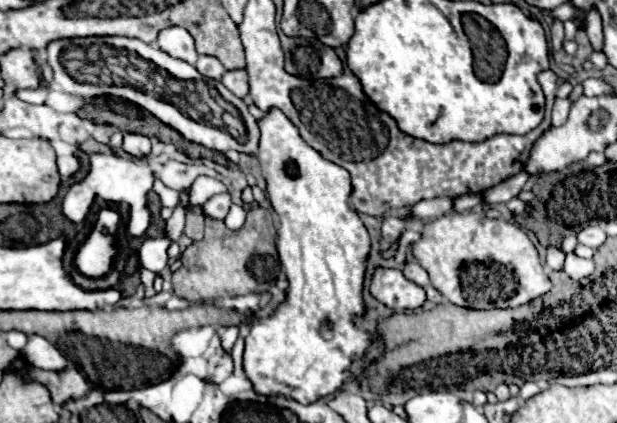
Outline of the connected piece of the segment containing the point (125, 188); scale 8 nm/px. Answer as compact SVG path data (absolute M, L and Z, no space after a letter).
M92 152L90 156L90 172L88 176L78 182L72 184L64 196L62 202L62 210L66 214L66 218L70 218L72 222L82 222L94 202L96 196L100 196L106 202L124 202L130 206L130 220L128 220L128 234L130 236L142 236L146 232L146 228L150 226L150 210L146 206L146 194L152 188L154 182L154 174L150 172L146 162L134 160L134 158L120 158L114 154L100 154L100 152Z

